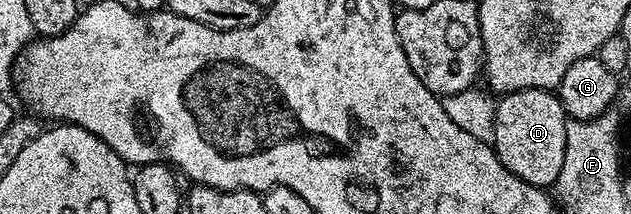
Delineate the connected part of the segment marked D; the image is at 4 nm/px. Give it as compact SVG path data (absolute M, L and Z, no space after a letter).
M529 87L505 92L494 109L494 142L498 160L522 183L539 189L553 188L564 169L568 116L553 90Z

